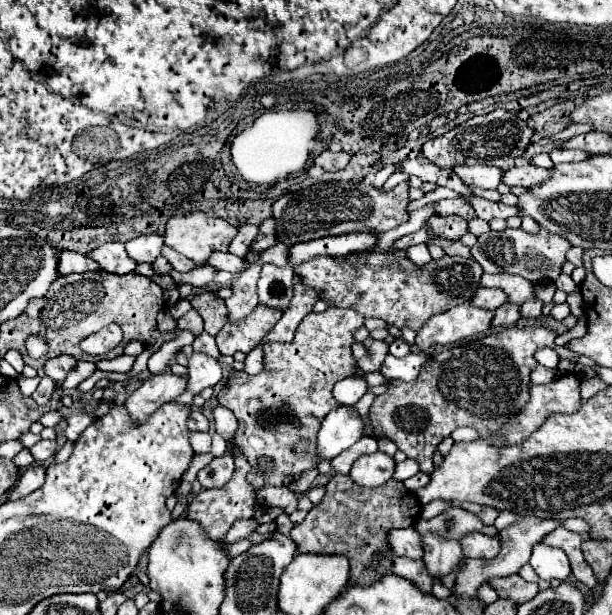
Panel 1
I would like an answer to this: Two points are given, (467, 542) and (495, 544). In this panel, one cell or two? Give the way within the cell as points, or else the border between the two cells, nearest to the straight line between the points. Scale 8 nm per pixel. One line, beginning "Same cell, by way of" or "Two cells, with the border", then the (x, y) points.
Same cell, by way of (481, 544)

